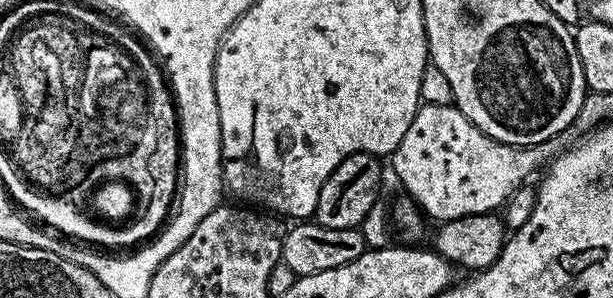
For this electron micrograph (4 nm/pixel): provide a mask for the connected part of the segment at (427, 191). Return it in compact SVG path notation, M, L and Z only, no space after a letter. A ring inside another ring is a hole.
M455 104L421 105L410 128L406 128L406 136L402 136L402 144L398 144L394 161L396 161L396 174L404 185L403 193L411 198L425 215L440 218L439 221L445 223L471 214L491 214L499 211L508 197L517 188L525 185L529 181L528 177L536 169L539 171L545 164L551 163L561 149L560 138L539 142L536 146L507 146L483 134Z

